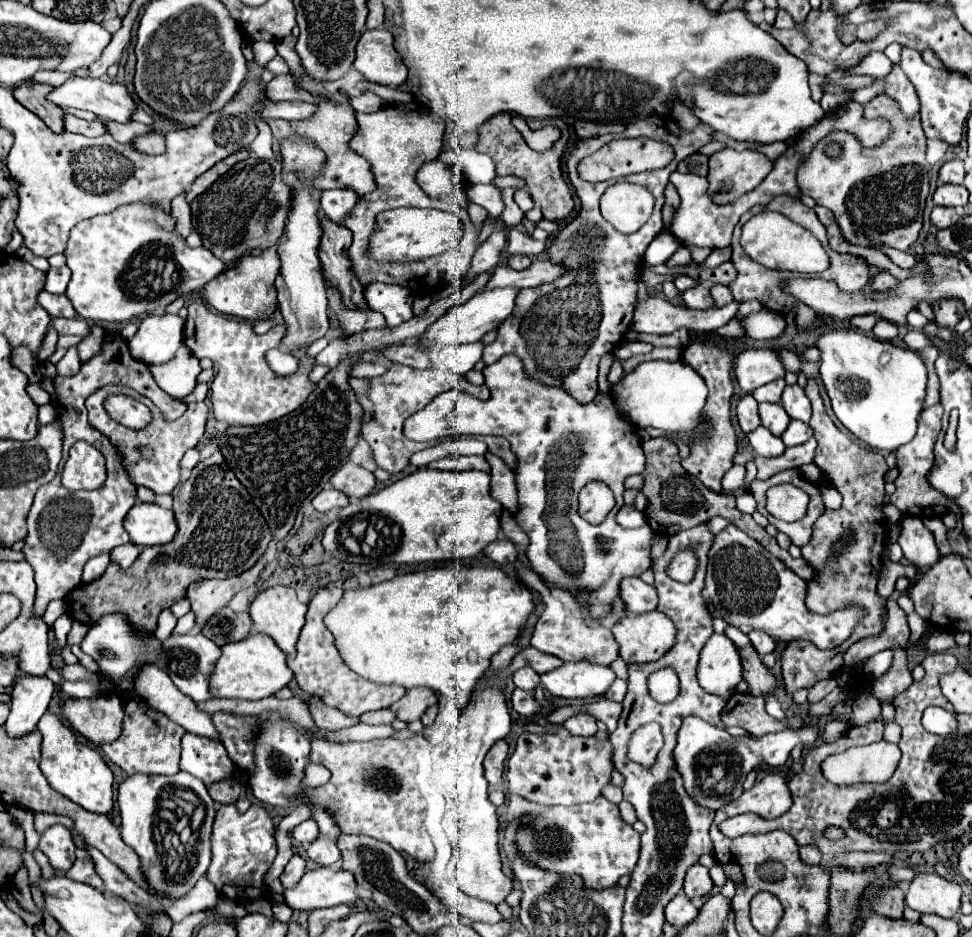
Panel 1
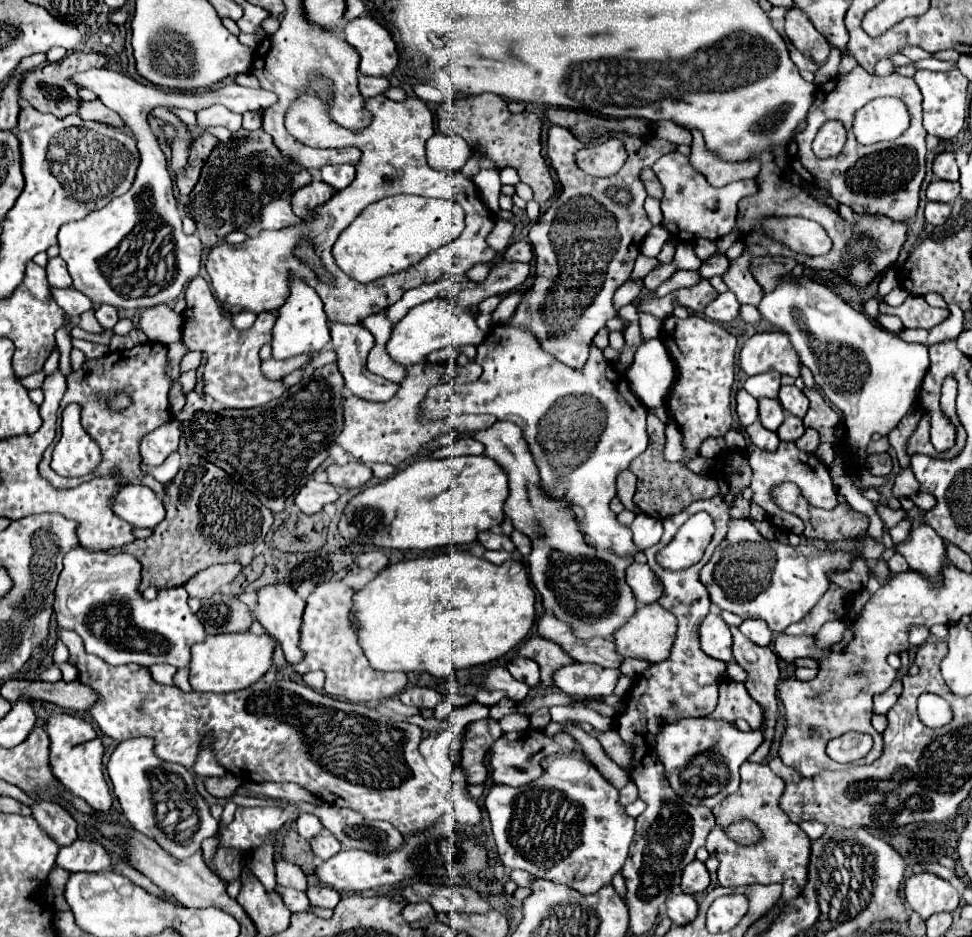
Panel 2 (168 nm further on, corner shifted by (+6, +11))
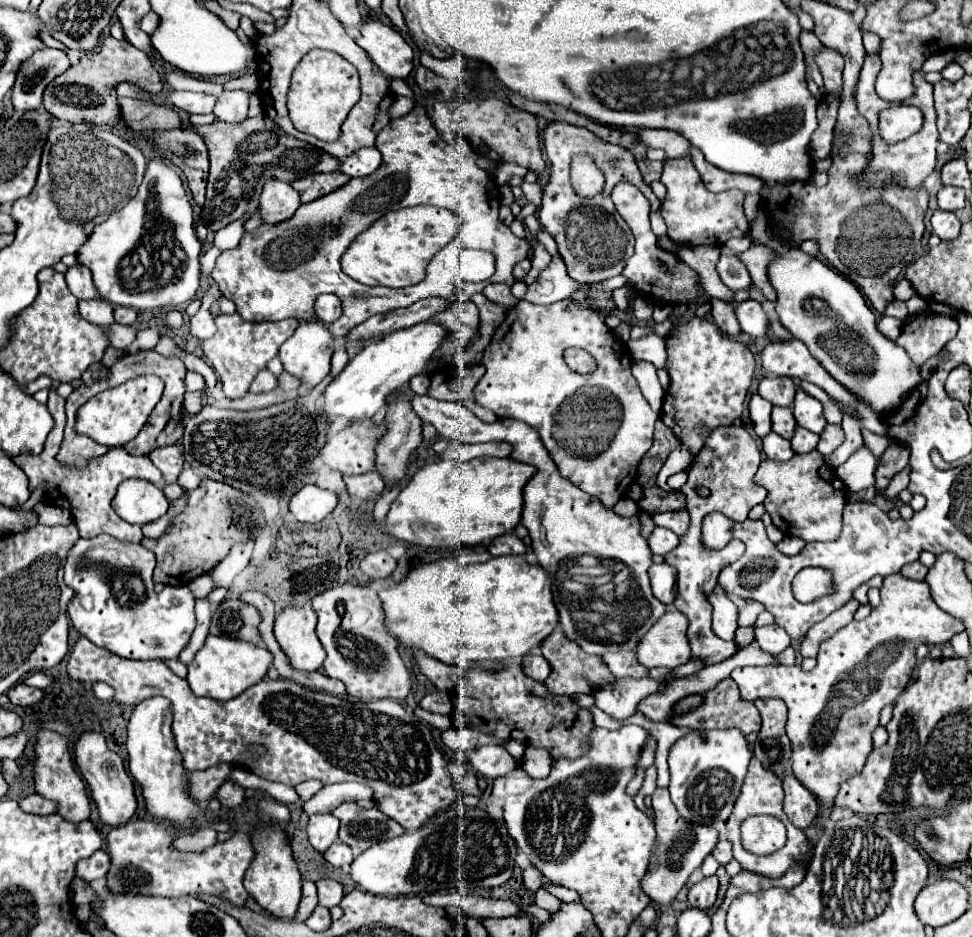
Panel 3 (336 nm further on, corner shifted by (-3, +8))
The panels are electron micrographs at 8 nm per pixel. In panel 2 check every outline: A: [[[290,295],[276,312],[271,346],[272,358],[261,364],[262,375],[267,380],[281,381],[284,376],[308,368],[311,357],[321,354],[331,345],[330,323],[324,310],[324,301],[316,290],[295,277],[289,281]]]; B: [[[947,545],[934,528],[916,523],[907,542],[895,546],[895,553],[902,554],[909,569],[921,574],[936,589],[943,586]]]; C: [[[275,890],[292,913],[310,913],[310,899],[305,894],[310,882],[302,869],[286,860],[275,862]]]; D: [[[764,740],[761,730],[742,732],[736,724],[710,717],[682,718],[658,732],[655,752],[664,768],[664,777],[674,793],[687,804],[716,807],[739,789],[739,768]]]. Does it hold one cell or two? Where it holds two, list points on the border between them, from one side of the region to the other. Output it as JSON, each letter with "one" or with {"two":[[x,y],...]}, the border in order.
{"A":{"two":[[273,357],[286,359],[301,354],[307,354],[310,357]]},"B":"one","C":{"two":[[277,885],[291,887],[304,891]]},"D":"one"}

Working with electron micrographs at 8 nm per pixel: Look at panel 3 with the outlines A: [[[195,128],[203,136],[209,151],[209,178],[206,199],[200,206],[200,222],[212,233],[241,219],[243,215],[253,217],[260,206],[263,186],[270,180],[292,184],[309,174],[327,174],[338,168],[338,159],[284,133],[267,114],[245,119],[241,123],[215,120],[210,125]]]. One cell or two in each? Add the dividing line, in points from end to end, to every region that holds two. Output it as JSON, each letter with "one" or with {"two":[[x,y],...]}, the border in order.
{"A":"one"}

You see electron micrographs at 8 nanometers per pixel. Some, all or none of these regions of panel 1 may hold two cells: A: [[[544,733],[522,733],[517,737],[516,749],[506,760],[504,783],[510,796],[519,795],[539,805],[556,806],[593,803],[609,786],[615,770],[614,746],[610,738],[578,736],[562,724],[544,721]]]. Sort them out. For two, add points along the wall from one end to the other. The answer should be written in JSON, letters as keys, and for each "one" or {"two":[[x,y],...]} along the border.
{"A":"one"}

